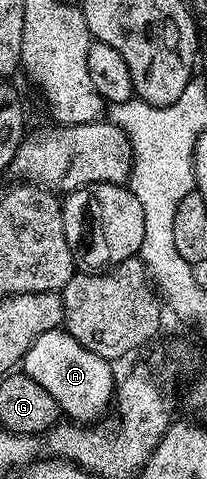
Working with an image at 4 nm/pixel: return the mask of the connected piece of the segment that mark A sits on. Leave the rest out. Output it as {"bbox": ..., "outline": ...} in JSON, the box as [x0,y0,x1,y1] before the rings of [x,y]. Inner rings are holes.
{"bbox":[21,328,117,422],"outline":[[[62,328],[45,331],[45,335],[31,344],[23,357],[21,369],[29,379],[41,383],[41,387],[45,387],[53,399],[57,399],[60,410],[66,416],[68,413],[72,422],[98,422],[101,415],[112,408],[113,394],[117,388],[116,378],[111,378],[112,362],[81,347],[81,343],[77,343],[77,339]]]}

